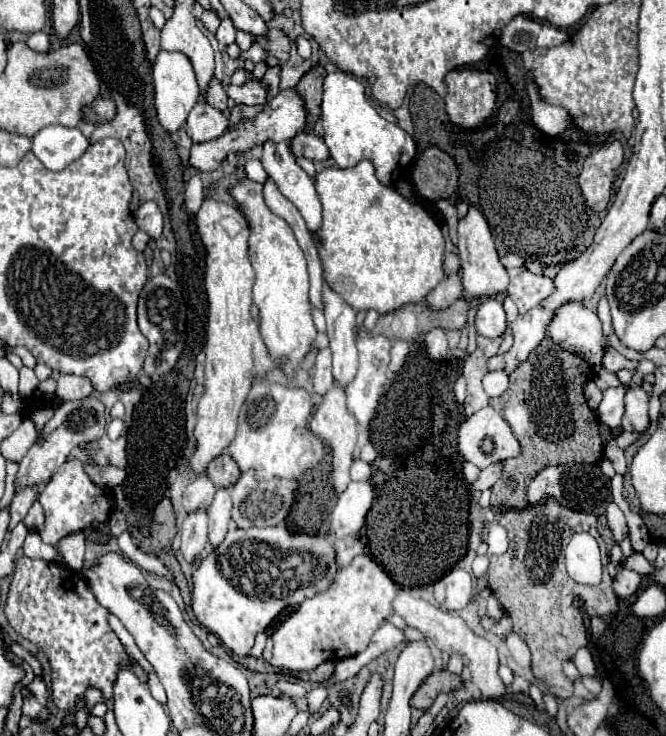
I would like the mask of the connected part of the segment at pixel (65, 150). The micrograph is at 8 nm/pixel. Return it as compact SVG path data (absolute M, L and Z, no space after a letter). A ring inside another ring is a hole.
M45 126L39 134L33 136L33 154L49 170L63 170L75 160L79 160L89 148L89 140L81 134L79 128L67 126Z

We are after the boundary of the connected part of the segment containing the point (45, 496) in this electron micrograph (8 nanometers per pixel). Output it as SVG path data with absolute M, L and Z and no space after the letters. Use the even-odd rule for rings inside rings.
M67 460L41 490L39 502L45 510L45 530L41 532L41 538L47 544L57 544L71 532L79 532L91 526L99 528L111 510L111 492L107 488L95 486L83 472L83 464L79 460Z

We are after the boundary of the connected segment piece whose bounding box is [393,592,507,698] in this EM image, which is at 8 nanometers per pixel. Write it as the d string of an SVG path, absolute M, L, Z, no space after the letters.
M399 592L395 602L393 602L393 610L405 618L405 622L411 626L411 628L417 628L425 634L425 638L429 638L431 642L435 642L435 646L441 650L441 652L447 652L447 654L455 654L459 658L463 658L463 664L471 670L473 678L473 686L479 690L479 696L481 698L499 698L507 692L507 686L501 682L501 678L497 676L497 666L499 666L499 660L497 660L497 650L491 642L487 642L485 638L479 638L459 616L451 614L451 612L445 612L441 608L435 608L433 604L425 602L425 600L417 600L405 592Z

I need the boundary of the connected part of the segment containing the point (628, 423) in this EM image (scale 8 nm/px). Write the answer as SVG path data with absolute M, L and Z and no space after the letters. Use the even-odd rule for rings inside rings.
M643 388L629 390L625 394L625 416L623 416L623 430L643 432L649 426L649 398Z

